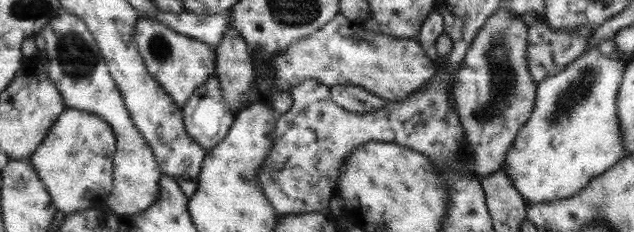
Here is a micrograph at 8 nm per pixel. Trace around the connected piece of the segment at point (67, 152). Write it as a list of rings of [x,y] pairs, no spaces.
[[[65,108],[28,162],[46,187],[57,211],[64,214],[98,209],[112,191],[116,137],[112,127],[95,114]]]

